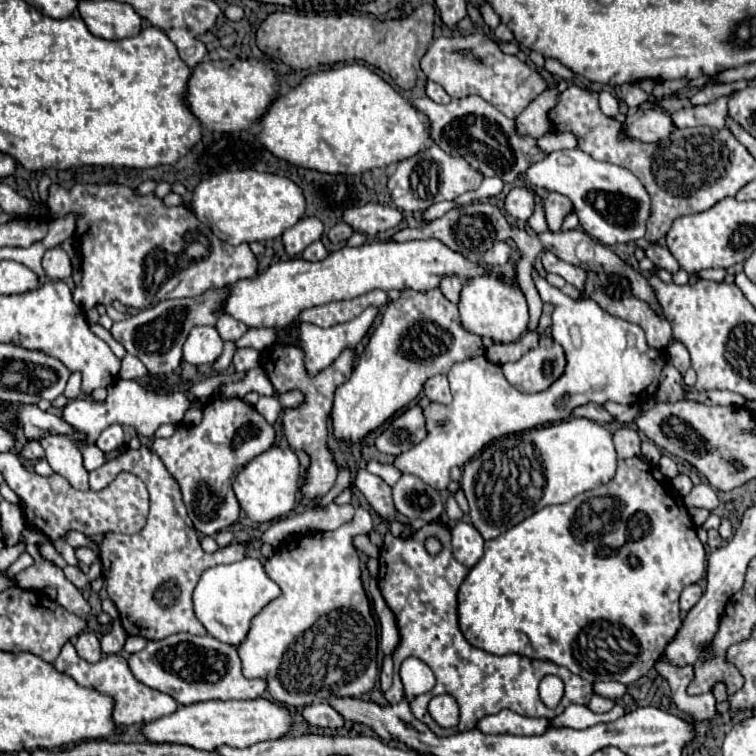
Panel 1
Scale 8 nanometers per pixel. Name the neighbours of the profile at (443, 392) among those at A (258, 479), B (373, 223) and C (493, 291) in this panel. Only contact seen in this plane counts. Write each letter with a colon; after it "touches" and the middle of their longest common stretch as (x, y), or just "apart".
A: apart
B: apart
C: apart

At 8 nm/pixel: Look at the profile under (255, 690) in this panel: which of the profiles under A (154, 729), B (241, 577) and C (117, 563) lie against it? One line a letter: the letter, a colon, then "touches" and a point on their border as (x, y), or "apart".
A: touches (221, 699)
B: touches (220, 640)
C: touches (177, 633)

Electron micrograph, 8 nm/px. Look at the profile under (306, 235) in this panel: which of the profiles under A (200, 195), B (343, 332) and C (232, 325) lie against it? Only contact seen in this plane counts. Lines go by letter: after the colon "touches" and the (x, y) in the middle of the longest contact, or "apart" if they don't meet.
A: touches (292, 226)
B: apart
C: apart

